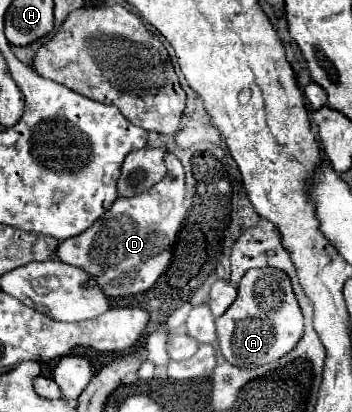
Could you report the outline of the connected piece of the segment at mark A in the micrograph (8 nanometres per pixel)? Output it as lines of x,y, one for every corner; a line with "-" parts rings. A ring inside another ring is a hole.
272,267
250,269
238,285
236,301
226,309
222,317
216,319
222,357
228,363
244,369
268,365
288,355
302,339
302,327
304,319
292,293
290,279
286,273

